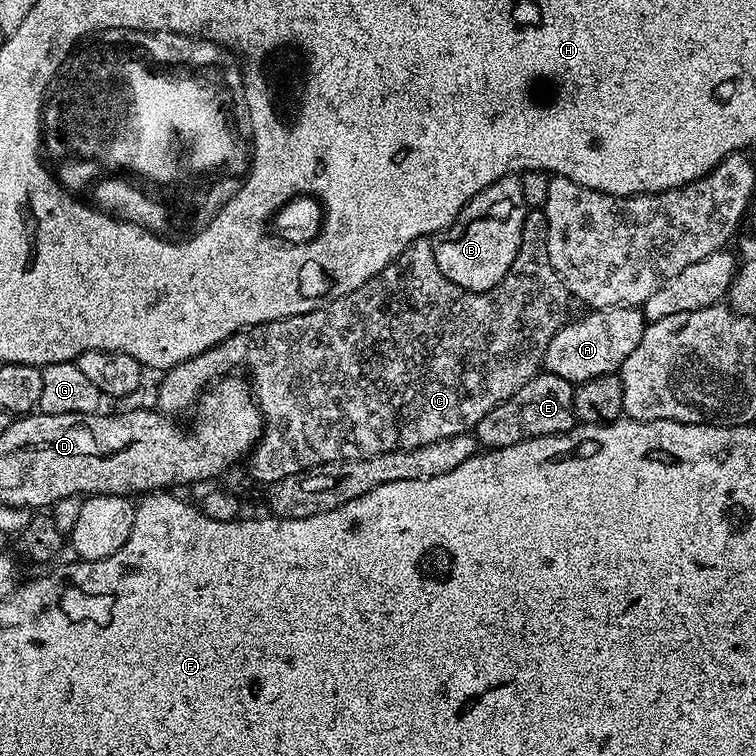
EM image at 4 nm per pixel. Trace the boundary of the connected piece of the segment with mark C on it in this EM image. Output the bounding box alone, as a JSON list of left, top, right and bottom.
[155,210,570,486]

